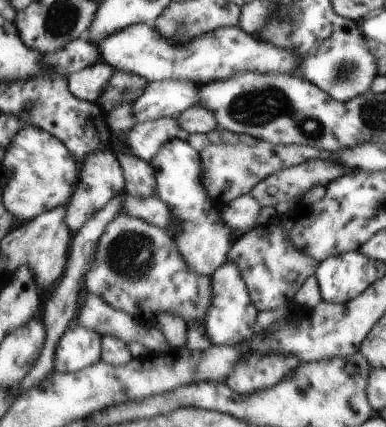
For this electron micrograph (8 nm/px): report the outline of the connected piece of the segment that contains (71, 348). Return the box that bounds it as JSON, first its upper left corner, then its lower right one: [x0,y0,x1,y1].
[56,323,103,373]

